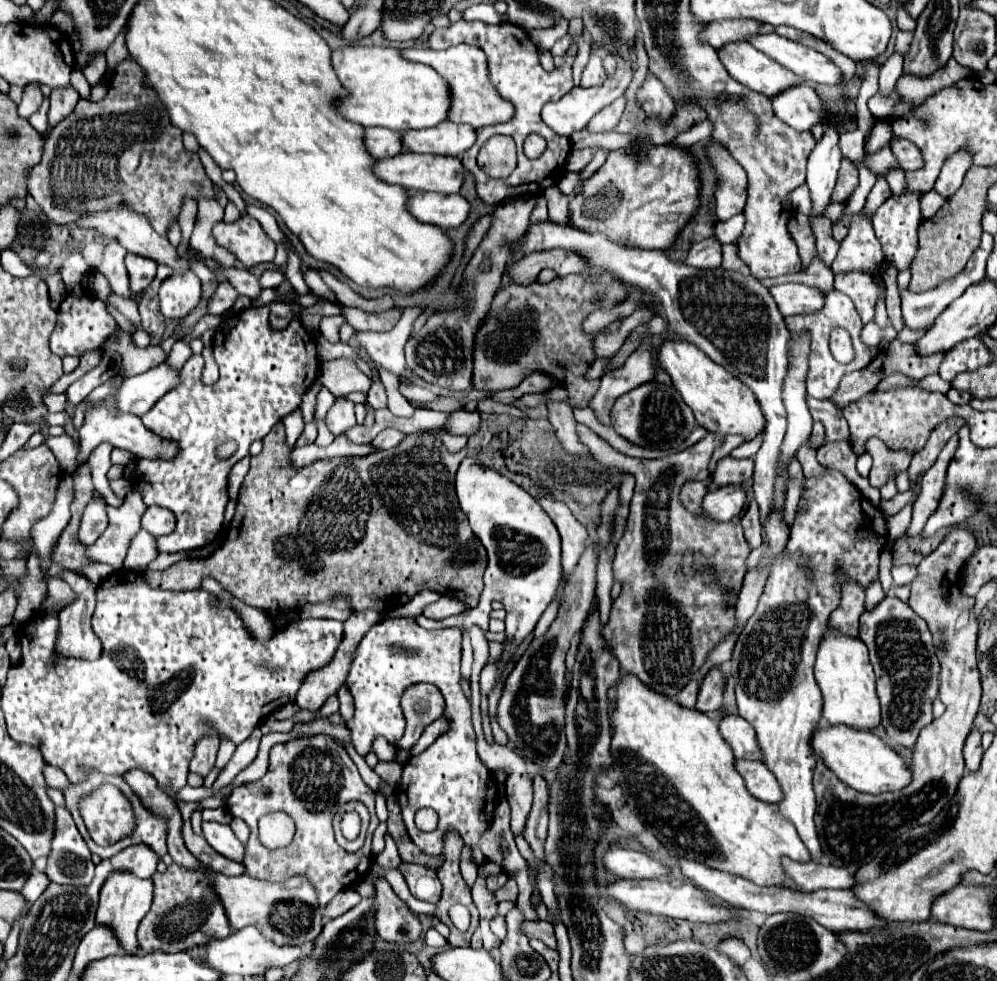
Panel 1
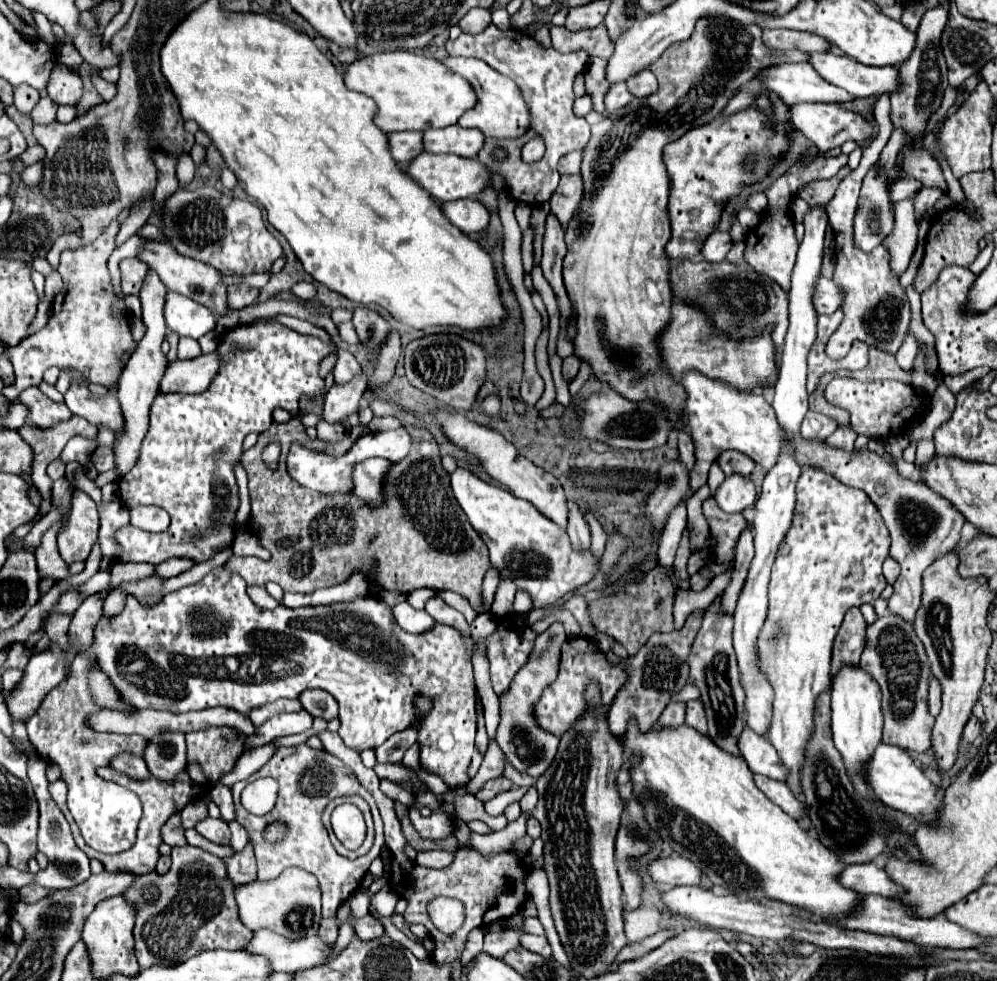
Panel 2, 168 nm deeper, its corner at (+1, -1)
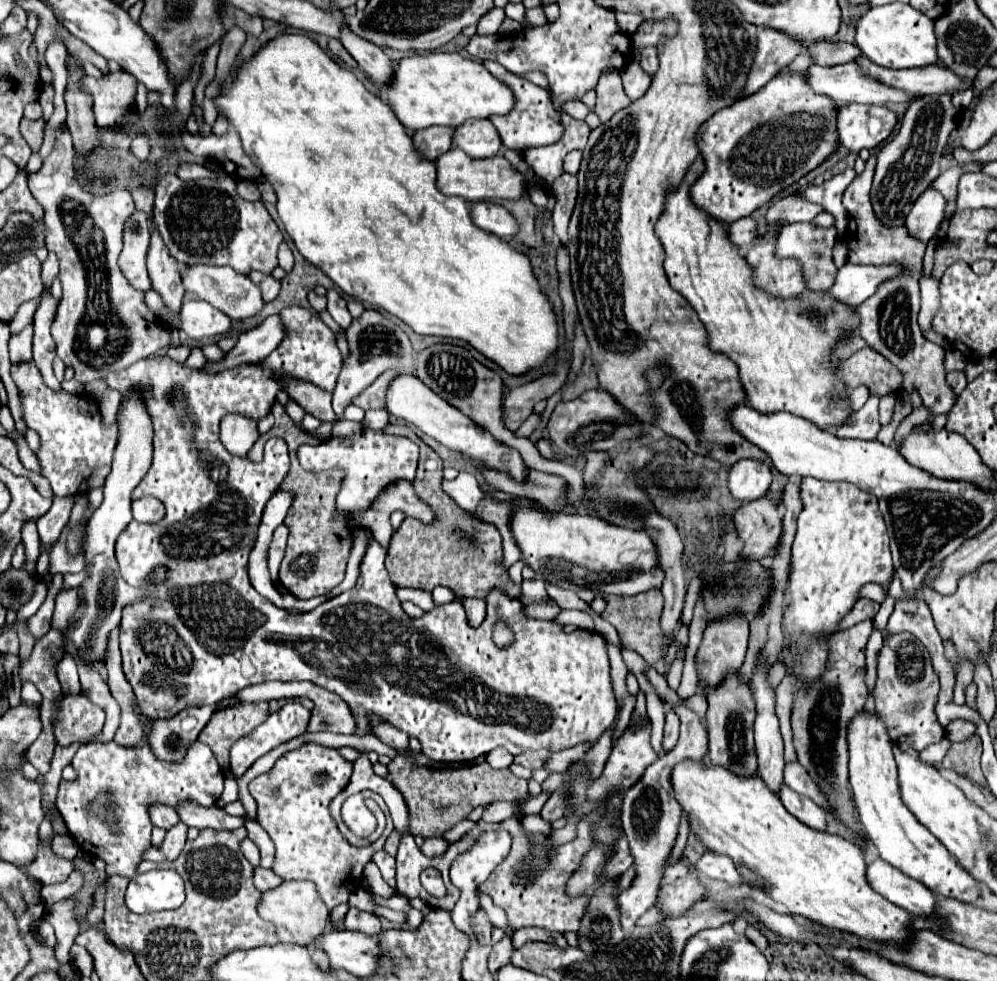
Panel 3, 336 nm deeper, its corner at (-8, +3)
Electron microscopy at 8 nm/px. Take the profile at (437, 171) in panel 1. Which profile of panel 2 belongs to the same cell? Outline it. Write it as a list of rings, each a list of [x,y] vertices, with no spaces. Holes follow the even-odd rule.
[[[422,153],[408,165],[406,171],[416,183],[420,183],[440,203],[476,197],[490,183],[490,169],[486,165],[482,165],[478,159],[464,159],[456,155]]]

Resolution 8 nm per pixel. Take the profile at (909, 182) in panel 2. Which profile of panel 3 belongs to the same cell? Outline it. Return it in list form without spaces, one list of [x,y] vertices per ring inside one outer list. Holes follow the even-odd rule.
[[[971,163],[969,167],[959,167],[959,165],[955,165],[955,167],[943,171],[943,173],[931,183],[931,187],[937,189],[947,201],[953,201],[953,199],[957,197],[959,175],[965,173],[965,171],[981,171],[981,165],[977,165],[977,163]]]

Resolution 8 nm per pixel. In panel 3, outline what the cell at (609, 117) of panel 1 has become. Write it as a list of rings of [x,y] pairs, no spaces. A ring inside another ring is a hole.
[[[629,63],[627,67],[623,67],[621,79],[623,79],[623,89],[625,89],[625,93],[629,95],[631,101],[645,95],[645,91],[651,85],[651,77],[637,63]]]

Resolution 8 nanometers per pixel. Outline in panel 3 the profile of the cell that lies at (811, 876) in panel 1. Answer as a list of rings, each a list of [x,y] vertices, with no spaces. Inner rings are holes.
[[[883,859],[867,865],[867,881],[877,893],[911,915],[931,915],[935,909],[933,891],[929,891],[923,883],[917,883],[917,879],[909,879],[909,875],[897,871]]]

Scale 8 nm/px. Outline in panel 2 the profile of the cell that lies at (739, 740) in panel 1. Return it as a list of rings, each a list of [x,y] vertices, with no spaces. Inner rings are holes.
[[[748,727],[744,729],[744,735],[740,735],[740,751],[752,773],[760,773],[774,781],[786,783],[788,769],[782,765],[776,749]]]

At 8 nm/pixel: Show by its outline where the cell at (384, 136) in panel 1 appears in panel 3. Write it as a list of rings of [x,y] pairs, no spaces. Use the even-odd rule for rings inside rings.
[[[427,127],[413,133],[415,149],[429,161],[435,161],[439,155],[451,149],[453,127]]]

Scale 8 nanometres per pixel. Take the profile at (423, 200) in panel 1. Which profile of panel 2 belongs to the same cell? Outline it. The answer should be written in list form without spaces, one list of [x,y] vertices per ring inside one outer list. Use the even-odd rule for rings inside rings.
[[[458,199],[456,203],[444,203],[442,211],[466,235],[482,233],[490,221],[490,213],[476,199]]]

